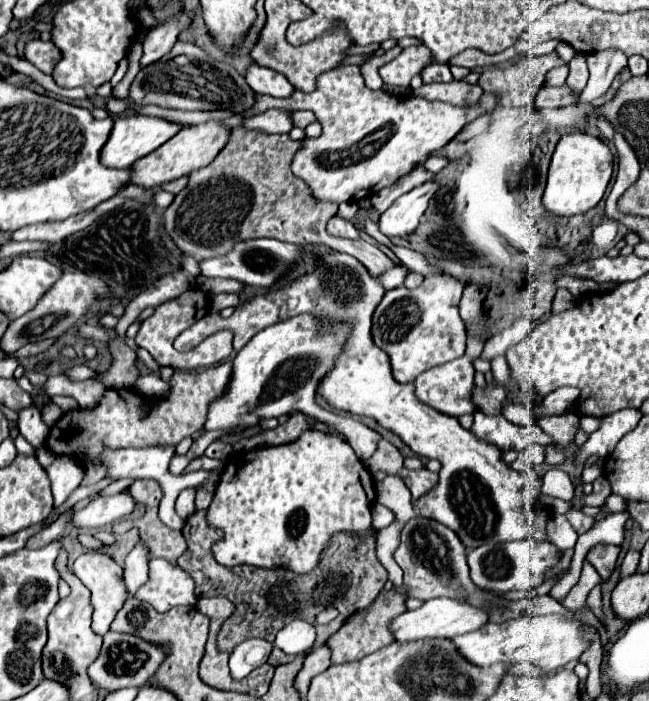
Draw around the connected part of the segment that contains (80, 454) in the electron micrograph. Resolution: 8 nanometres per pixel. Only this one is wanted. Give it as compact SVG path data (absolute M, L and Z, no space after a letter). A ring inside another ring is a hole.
M223 362L219 366L211 366L205 370L197 370L197 372L187 372L187 370L175 370L175 374L169 378L169 392L163 394L157 400L145 400L143 394L139 394L135 388L107 388L99 400L97 406L93 408L77 408L77 410L69 410L65 412L51 428L45 440L45 446L51 454L55 456L71 456L75 458L81 466L83 466L83 482L81 486L89 486L95 484L99 480L103 480L107 476L107 466L101 462L95 462L101 452L105 448L117 450L117 448L143 448L143 446L151 446L151 444L179 444L183 438L193 436L197 430L203 428L205 420L207 420L207 410L209 404L213 400L217 400L219 396L223 396L223 392L227 390L227 384L231 380L231 372L233 372L233 362Z

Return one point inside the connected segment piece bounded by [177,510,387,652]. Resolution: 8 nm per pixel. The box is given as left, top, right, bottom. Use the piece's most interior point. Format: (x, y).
(348, 576)

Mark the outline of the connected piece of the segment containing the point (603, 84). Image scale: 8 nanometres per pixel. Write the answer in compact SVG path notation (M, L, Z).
M607 48L587 54L587 64L589 82L585 90L579 94L579 102L593 102L595 98L603 96L609 90L613 78L625 70L627 56L617 48Z

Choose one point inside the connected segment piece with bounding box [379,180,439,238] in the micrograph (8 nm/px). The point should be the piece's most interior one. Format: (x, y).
(401, 218)

